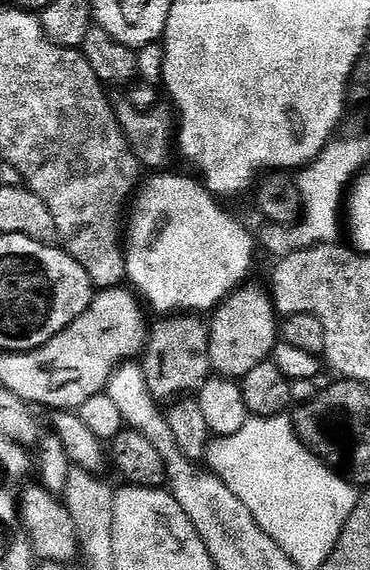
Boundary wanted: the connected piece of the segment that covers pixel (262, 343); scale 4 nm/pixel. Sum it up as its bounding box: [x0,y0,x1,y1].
[208,284,280,379]

